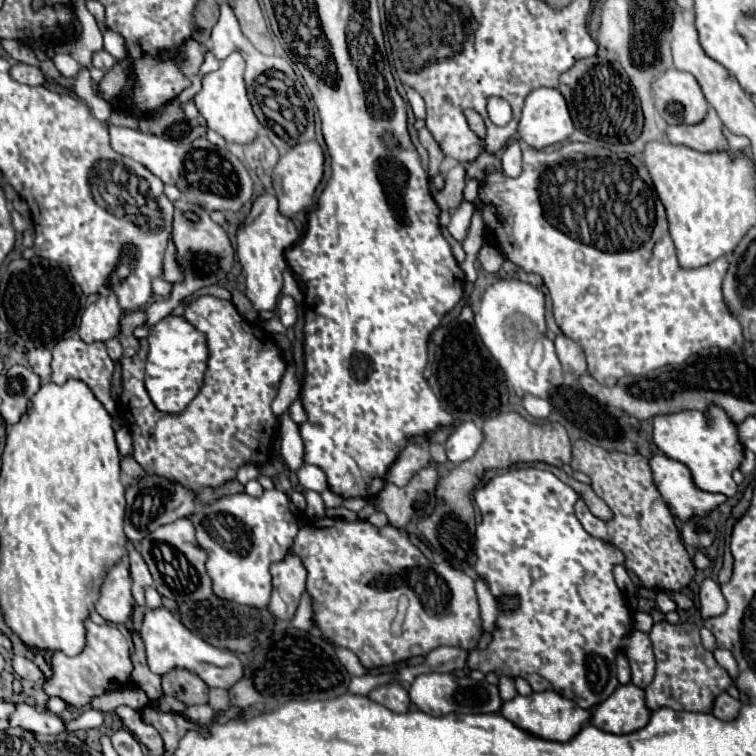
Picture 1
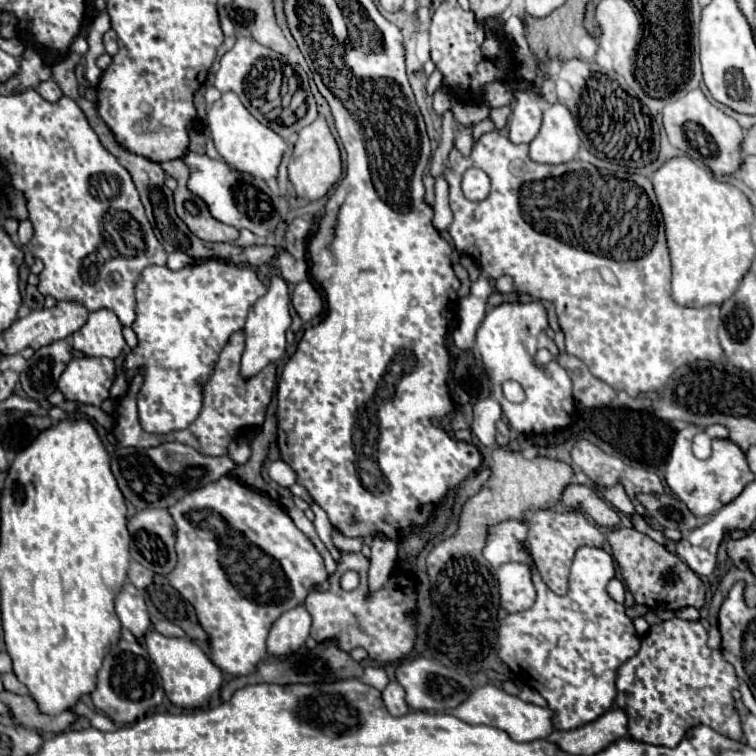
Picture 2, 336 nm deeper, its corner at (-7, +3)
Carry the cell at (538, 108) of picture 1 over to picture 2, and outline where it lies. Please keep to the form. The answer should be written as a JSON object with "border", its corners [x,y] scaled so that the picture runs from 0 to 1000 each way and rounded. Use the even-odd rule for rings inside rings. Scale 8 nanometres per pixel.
{"border":[[[734,136],[718,147],[718,165],[700,192],[700,208],[718,218],[742,218],[758,213],[769,192],[763,163],[753,144]]]}

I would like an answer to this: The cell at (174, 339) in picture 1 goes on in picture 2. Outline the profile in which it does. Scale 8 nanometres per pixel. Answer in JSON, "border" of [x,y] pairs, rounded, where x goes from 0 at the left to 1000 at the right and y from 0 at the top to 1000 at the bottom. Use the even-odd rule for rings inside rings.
{"border":[[[274,343],[271,348],[255,348],[255,351],[242,353],[239,358],[226,358],[224,353],[208,353],[208,351],[200,351],[200,353],[194,353],[194,356],[187,358],[187,369],[184,369],[181,377],[179,377],[179,398],[181,398],[181,403],[179,403],[179,417],[181,417],[181,419],[179,419],[179,427],[173,430],[176,438],[179,438],[179,443],[181,443],[181,459],[173,462],[173,464],[165,470],[163,491],[165,491],[168,504],[173,504],[173,501],[179,499],[179,493],[184,493],[187,488],[192,488],[192,493],[189,493],[192,501],[189,501],[189,509],[187,509],[187,515],[184,515],[184,520],[181,520],[184,560],[187,560],[187,565],[189,565],[192,570],[208,573],[208,575],[213,575],[213,573],[226,573],[226,570],[245,567],[247,562],[253,562],[253,557],[261,554],[261,549],[263,549],[263,544],[266,544],[266,530],[269,530],[269,509],[271,509],[271,504],[279,499],[282,485],[284,485],[284,480],[287,480],[287,475],[290,475],[290,467],[292,467],[295,456],[303,451],[303,446],[306,446],[311,438],[319,438],[319,435],[321,435],[329,406],[332,406],[343,393],[348,393],[351,385],[353,385],[351,377],[343,372],[340,361],[337,361],[332,353],[306,351],[306,348],[292,345],[292,343]]]}

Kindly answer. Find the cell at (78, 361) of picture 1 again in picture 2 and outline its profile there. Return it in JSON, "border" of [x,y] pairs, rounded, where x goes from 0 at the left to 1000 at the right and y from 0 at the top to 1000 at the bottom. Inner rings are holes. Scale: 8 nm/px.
{"border":[[[99,472],[83,491],[78,501],[78,517],[86,522],[91,530],[102,530],[110,536],[134,536],[139,528],[144,528],[144,515],[152,501],[152,483],[147,475],[139,472]]]}

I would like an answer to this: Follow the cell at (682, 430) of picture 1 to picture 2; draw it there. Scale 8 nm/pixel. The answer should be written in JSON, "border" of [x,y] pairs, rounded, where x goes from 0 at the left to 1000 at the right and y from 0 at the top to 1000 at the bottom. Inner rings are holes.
{"border":[[[909,562],[896,573],[882,610],[880,636],[885,647],[896,655],[896,660],[901,660],[919,684],[938,684],[948,679],[956,668],[978,657],[978,652],[985,647],[985,642],[991,642],[999,634],[999,628],[988,615],[985,599],[964,581],[943,581],[943,599],[938,610],[925,610],[914,599],[914,583],[922,575],[922,570],[925,567],[919,562]]]}

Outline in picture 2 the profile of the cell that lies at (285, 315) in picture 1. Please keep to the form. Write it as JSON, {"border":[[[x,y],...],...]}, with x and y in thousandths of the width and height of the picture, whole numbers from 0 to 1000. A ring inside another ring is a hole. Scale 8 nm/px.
{"border":[[[398,372],[390,377],[385,401],[401,425],[411,425],[427,409],[427,396],[411,372]]]}

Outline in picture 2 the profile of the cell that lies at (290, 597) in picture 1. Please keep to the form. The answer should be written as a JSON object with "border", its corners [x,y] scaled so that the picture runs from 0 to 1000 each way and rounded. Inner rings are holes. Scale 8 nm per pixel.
{"border":[[[396,800],[396,806],[374,811],[374,816],[364,821],[364,827],[353,840],[353,864],[364,869],[393,864],[403,853],[409,832],[411,832],[411,813],[401,800]]]}

